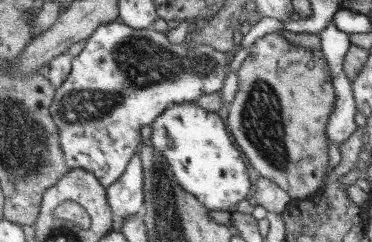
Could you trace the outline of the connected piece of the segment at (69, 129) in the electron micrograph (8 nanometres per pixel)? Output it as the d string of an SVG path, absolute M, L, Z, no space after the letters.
M117 21L99 25L85 43L84 49L74 58L68 79L56 90L51 111L54 123L60 129L60 145L69 168L94 172L105 188L124 175L140 150L141 128L153 124L172 104L191 103L201 96L221 92L231 61L231 54L215 50L213 46L172 44L163 32L153 28L137 30Z

